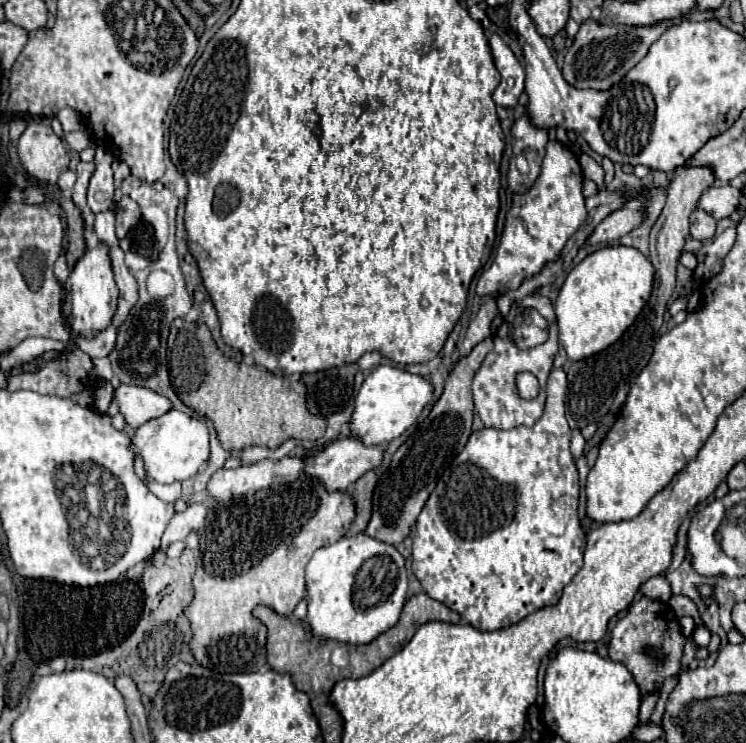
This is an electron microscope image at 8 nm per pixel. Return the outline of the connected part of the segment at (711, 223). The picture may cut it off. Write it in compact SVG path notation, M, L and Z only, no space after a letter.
M700 208L692 212L690 216L690 234L692 238L696 240L710 240L714 238L714 232L716 232L716 220L708 214L708 212L702 212Z

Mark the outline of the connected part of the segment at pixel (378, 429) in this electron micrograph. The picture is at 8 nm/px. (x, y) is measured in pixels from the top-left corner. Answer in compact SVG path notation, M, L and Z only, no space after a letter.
M378 366L364 380L358 396L356 410L352 414L352 434L358 436L364 444L380 446L398 438L408 426L416 422L426 404L432 402L434 388L432 382L420 374L410 374L396 366Z

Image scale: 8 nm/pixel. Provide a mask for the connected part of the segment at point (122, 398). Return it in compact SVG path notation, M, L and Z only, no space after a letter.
M120 384L114 390L114 400L116 400L126 424L132 428L142 426L146 420L158 418L172 408L172 404L170 404L170 400L166 400L166 396L160 396L142 386Z

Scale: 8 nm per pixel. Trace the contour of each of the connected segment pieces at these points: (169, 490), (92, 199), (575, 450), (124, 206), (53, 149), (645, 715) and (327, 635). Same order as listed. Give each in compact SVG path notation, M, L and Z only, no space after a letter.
M148 480L148 488L150 488L152 494L156 494L160 500L166 500L166 502L176 502L182 496L180 482L176 482L176 484L158 484L154 480Z
M96 148L96 170L88 186L88 206L92 212L102 212L112 208L114 198L114 176L112 176L112 152L106 148Z
M579 429L573 430L570 443L570 451L575 462L584 453L585 444L586 440L582 436L581 431Z
M122 196L120 202L116 204L116 236L124 238L138 220L140 220L140 206L130 196Z
M30 120L18 140L18 160L28 172L44 184L56 184L58 176L68 170L68 152L64 142L44 120Z
M654 690L654 692L650 692L644 700L642 700L642 706L640 706L640 724L646 724L648 722L648 718L650 718L650 714L654 712L654 706L656 706L656 702L658 702L658 690Z
M364 532L350 538L344 536L330 546L318 548L306 566L306 584L308 584L308 614L306 614L308 630L320 640L342 640L348 644L368 644L380 632L392 628L398 622L408 590L402 554L394 546L374 540Z

